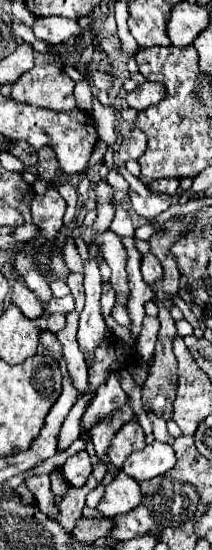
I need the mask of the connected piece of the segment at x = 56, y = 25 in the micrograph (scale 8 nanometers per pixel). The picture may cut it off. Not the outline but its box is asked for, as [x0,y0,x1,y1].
[34,17,82,45]

